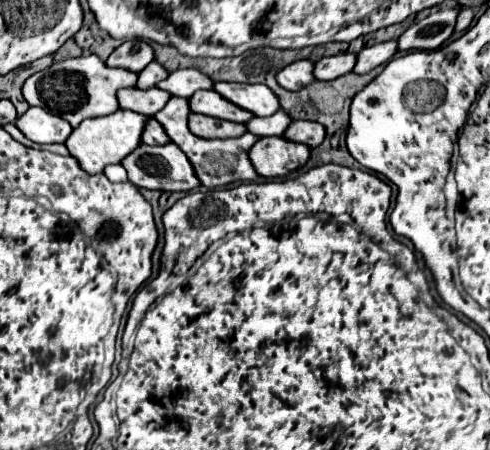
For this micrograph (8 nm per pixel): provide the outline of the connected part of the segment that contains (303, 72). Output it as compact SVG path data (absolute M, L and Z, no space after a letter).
M295 61L295 63L287 65L285 69L281 69L275 79L283 89L299 91L299 89L307 87L313 81L311 67L313 67L311 61Z

